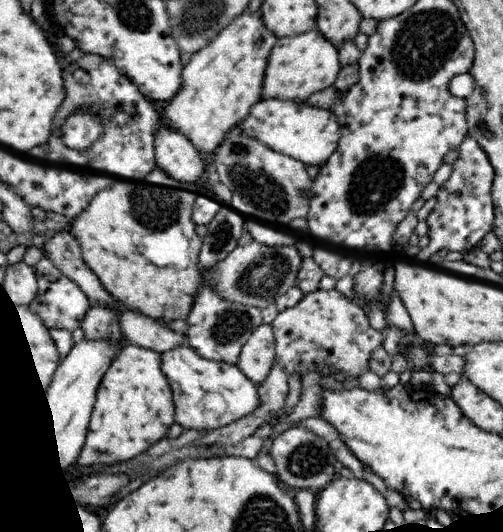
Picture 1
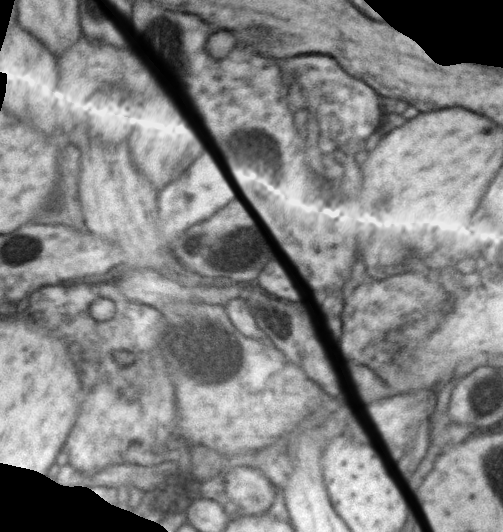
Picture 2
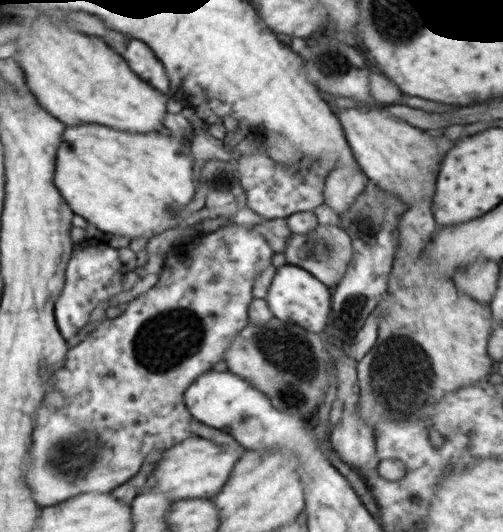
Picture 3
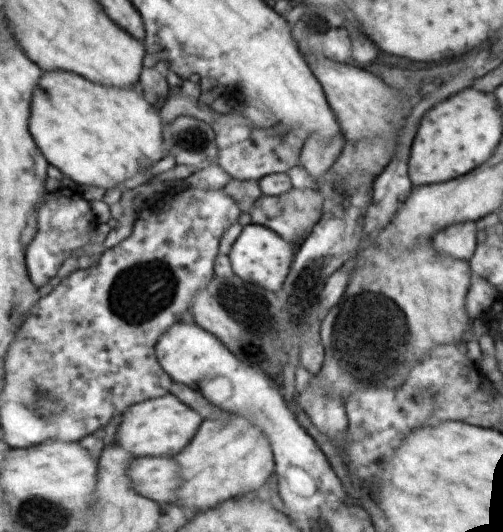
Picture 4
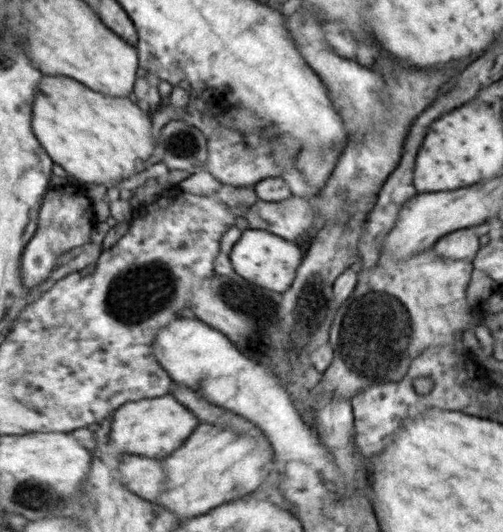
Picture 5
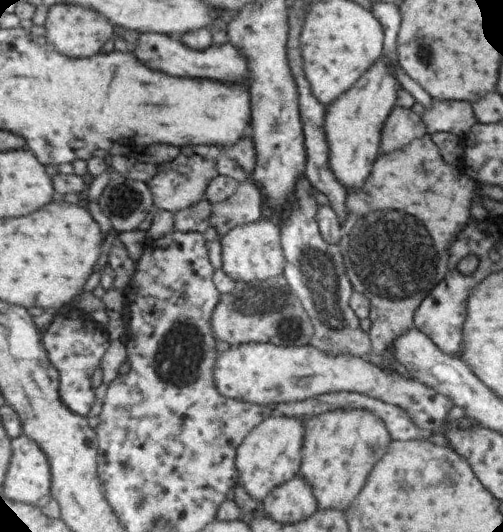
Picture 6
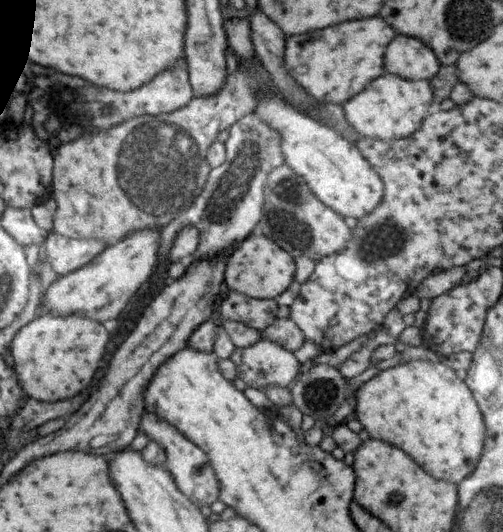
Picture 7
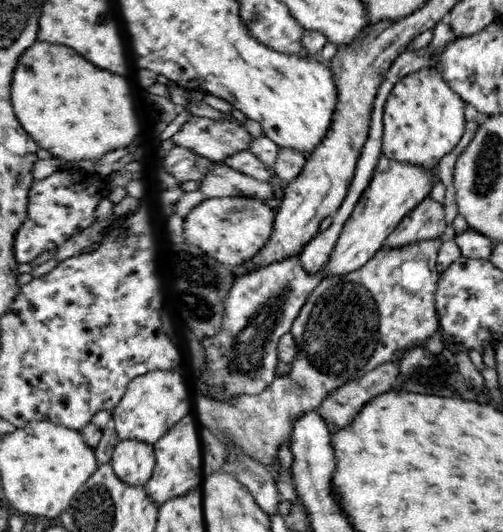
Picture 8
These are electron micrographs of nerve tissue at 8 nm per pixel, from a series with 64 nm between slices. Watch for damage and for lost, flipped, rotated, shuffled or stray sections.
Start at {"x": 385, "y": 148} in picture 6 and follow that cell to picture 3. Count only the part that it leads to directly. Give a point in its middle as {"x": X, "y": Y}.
{"x": 480, "y": 280}

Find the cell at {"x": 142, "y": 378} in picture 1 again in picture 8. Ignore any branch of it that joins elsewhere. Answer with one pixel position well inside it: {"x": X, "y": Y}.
{"x": 424, "y": 120}

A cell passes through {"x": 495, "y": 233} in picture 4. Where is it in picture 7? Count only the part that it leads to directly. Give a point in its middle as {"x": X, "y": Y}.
{"x": 18, "y": 222}

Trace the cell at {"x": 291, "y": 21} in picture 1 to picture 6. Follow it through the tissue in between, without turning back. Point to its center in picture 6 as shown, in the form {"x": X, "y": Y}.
{"x": 297, "y": 500}

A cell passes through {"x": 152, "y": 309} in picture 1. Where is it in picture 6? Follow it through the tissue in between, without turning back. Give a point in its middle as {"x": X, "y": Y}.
{"x": 396, "y": 240}

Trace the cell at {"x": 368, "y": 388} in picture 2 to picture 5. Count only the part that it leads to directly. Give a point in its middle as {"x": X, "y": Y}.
{"x": 318, "y": 168}

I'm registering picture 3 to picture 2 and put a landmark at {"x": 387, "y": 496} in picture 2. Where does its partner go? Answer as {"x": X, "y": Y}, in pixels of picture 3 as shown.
{"x": 481, "y": 152}

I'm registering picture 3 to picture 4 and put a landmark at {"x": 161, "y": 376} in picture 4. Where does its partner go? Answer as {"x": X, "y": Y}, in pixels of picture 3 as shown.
{"x": 191, "y": 422}

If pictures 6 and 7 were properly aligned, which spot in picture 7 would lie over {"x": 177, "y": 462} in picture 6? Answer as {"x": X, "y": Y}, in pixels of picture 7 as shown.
{"x": 459, "y": 165}

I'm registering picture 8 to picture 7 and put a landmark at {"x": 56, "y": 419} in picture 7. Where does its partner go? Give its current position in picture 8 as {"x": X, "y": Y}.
{"x": 414, "y": 51}

